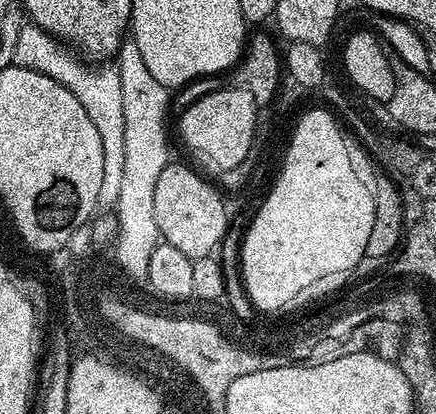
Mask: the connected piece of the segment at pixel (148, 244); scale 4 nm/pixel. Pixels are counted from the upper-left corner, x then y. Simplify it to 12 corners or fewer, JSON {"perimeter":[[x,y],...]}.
{"perimeter":[[130,35],[122,81],[125,170],[116,259],[147,278],[160,242],[154,196],[172,161],[171,94]]}

